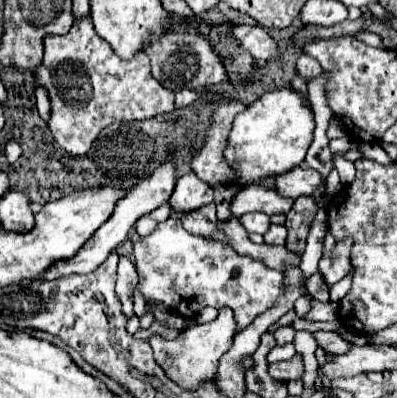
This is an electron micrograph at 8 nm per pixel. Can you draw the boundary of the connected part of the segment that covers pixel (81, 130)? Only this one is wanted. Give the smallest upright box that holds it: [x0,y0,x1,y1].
[34,18,174,156]

